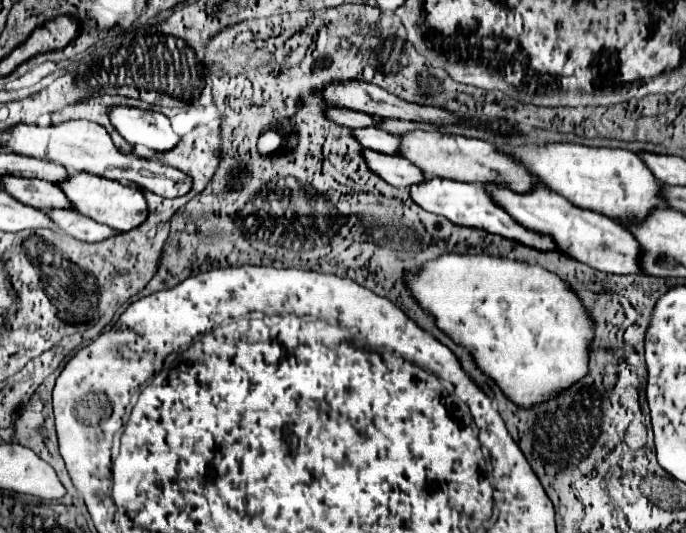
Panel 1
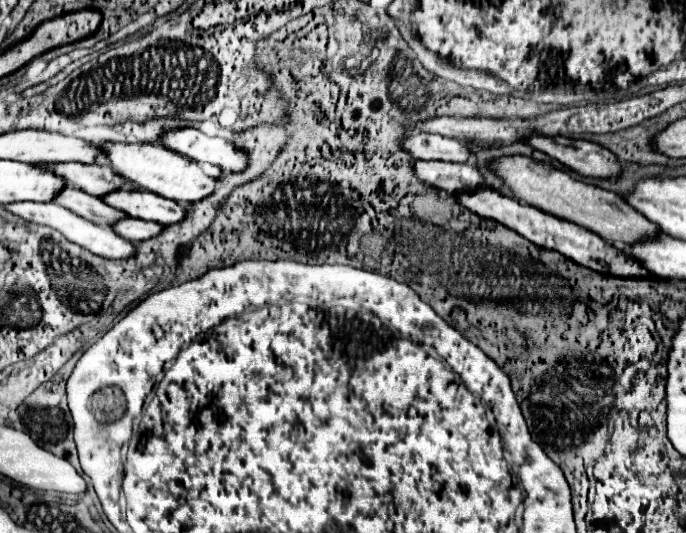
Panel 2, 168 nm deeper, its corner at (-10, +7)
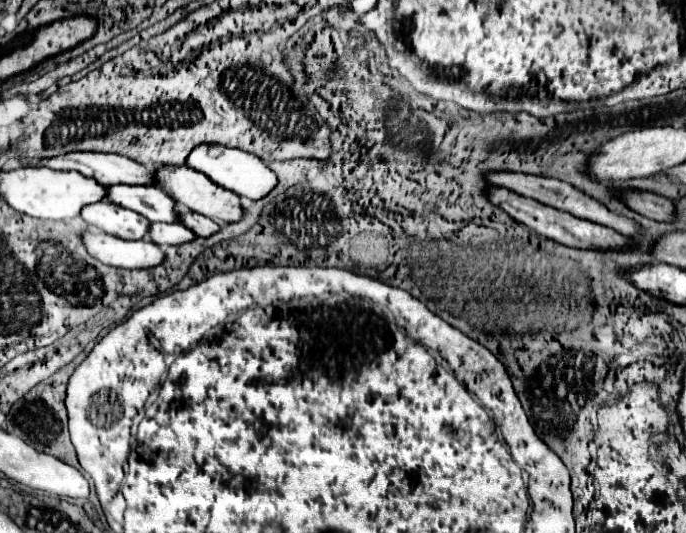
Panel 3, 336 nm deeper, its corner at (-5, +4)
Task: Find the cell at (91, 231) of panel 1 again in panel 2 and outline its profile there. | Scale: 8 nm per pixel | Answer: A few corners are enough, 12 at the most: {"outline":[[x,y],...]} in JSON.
{"outline":[[128,218],[112,230],[126,240],[150,240],[164,226]]}

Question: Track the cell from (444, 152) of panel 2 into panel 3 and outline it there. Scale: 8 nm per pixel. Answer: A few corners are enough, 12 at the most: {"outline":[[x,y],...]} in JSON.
{"outline":[[483,173],[485,181],[533,197],[623,235],[639,227],[575,187],[539,175]]}

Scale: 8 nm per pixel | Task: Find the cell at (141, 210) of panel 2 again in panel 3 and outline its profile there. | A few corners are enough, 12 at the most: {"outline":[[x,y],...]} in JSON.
{"outline":[[183,211],[183,223],[197,237],[219,231],[211,219]]}

